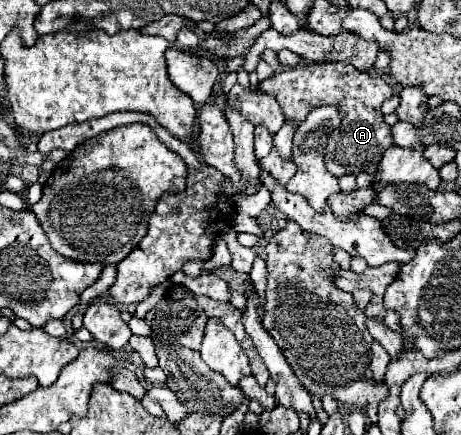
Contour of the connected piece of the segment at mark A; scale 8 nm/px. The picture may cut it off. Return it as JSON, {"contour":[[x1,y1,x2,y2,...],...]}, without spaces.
{"contour":[[341,63,305,64,297,68,283,70,263,82,259,82,257,90,261,94,273,96,283,114,285,120,295,122,299,126,307,114,317,106,336,105,341,112,341,126,331,132,327,148,325,148,325,166,333,176,341,178,345,174,375,174,379,168,379,162,387,148,393,146,393,134,391,126,385,124,381,114,381,104,393,96,391,86,375,74,369,72,357,72,351,65]]}

